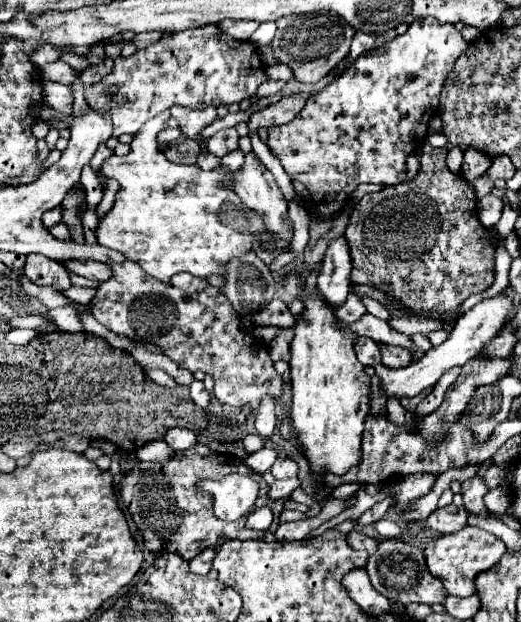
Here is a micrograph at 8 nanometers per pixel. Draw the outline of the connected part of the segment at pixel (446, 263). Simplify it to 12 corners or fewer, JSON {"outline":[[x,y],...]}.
{"outline":[[423,145],[415,179],[365,195],[353,285],[457,313],[493,285],[471,183]]}

